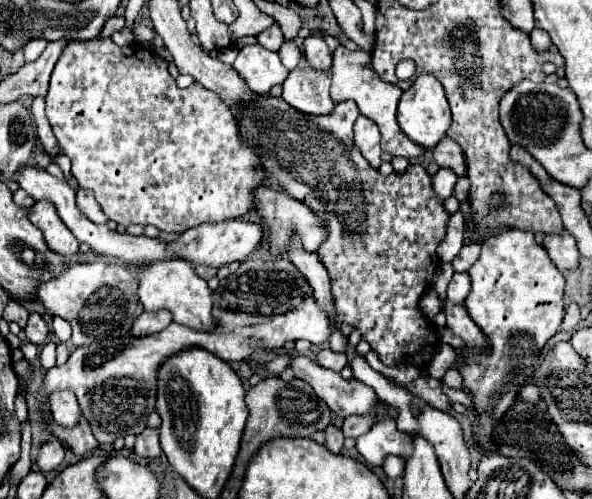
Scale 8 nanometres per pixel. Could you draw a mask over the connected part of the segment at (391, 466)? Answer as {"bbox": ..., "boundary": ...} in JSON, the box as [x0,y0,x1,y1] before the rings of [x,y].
{"bbox":[382,455,404,479],"boundary":[[[388,455],[388,457],[384,459],[384,463],[382,463],[382,469],[384,469],[384,473],[386,473],[390,479],[396,479],[396,477],[400,477],[402,471],[404,471],[404,461],[402,461],[400,457],[396,457],[396,455]]]}

